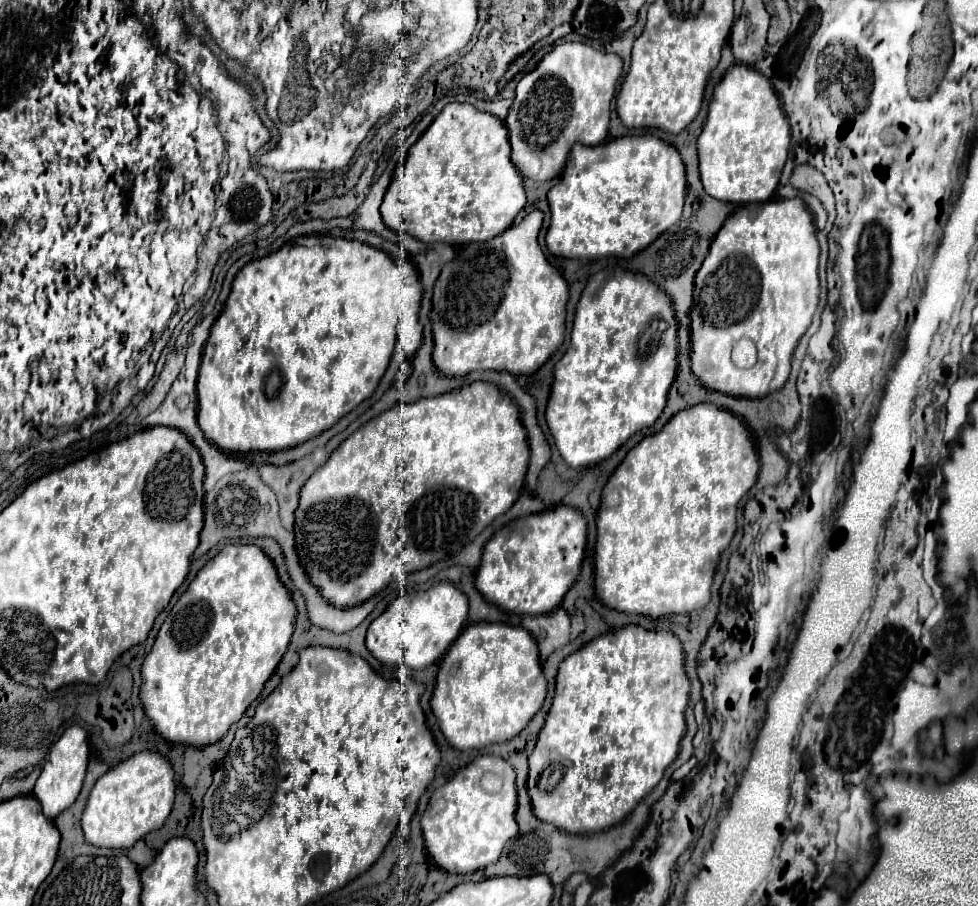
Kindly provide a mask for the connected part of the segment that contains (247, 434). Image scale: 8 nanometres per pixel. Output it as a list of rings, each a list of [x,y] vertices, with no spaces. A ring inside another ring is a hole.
[[[300,236],[288,244],[284,244],[278,252],[264,256],[260,260],[254,260],[246,264],[232,282],[230,292],[230,304],[226,300],[226,306],[218,320],[214,322],[214,328],[210,330],[210,338],[204,346],[204,358],[200,364],[200,376],[198,376],[198,426],[202,428],[204,436],[216,444],[224,452],[276,452],[294,448],[298,444],[304,444],[316,436],[320,436],[324,430],[332,428],[342,416],[346,416],[350,410],[354,410],[362,400],[370,398],[384,376],[394,346],[396,346],[396,326],[398,326],[398,296],[402,290],[410,290],[418,286],[418,302],[422,298],[422,286],[418,282],[418,272],[410,262],[396,262],[382,250],[356,242],[346,238],[334,238],[334,236]]]

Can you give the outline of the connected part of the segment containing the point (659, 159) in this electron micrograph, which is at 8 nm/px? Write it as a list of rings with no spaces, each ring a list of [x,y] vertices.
[[[652,134],[622,136],[606,142],[598,148],[596,158],[588,158],[588,150],[590,148],[574,144],[560,182],[548,192],[552,224],[546,234],[546,246],[554,256],[562,258],[632,258],[680,220],[686,196],[682,158],[674,146]]]

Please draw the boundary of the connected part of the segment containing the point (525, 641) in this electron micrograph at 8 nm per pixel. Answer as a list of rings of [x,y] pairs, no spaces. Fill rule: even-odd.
[[[478,622],[468,624],[442,658],[430,706],[446,740],[458,750],[474,750],[518,736],[544,698],[546,678],[530,632],[500,622]]]

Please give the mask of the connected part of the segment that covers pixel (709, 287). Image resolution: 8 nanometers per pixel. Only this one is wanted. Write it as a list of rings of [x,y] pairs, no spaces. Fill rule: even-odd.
[[[768,200],[740,206],[710,244],[710,252],[696,272],[694,306],[690,308],[690,368],[704,388],[744,398],[762,398],[782,388],[790,374],[792,352],[812,324],[818,306],[818,240],[812,214],[802,200]],[[750,338],[758,348],[758,360],[750,368],[738,368],[730,354],[738,340]]]

